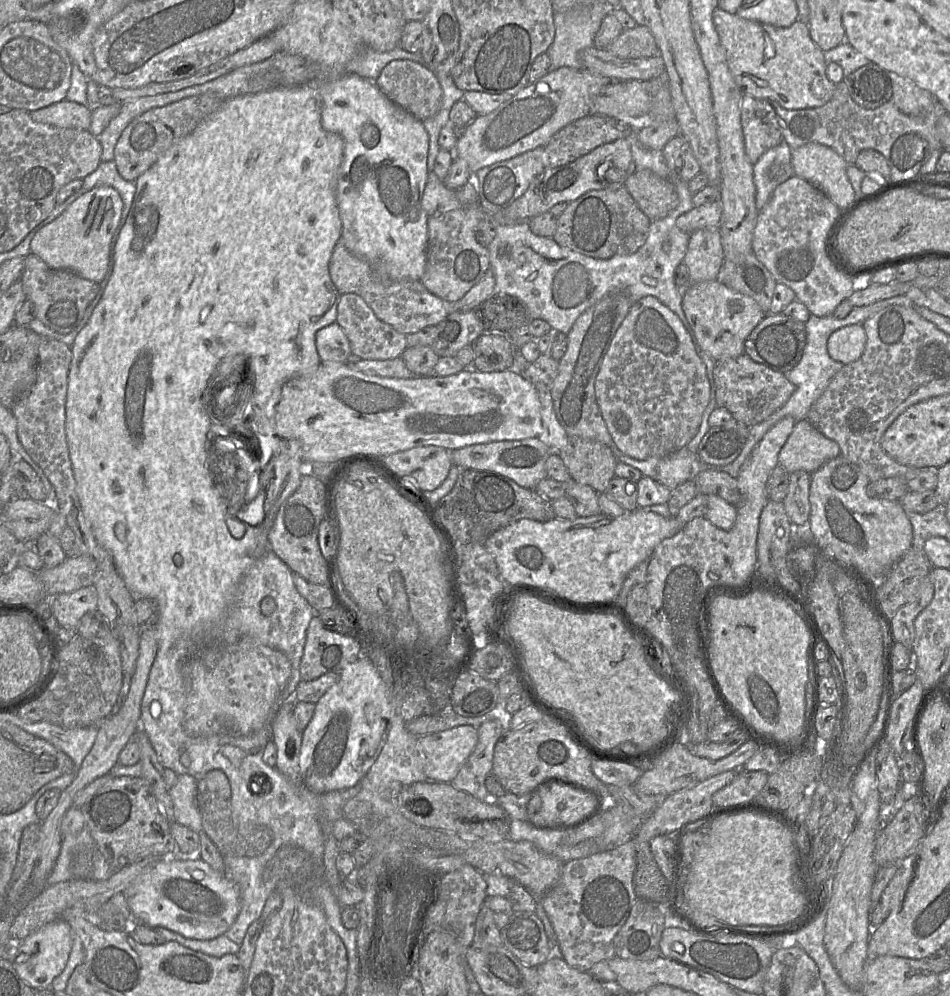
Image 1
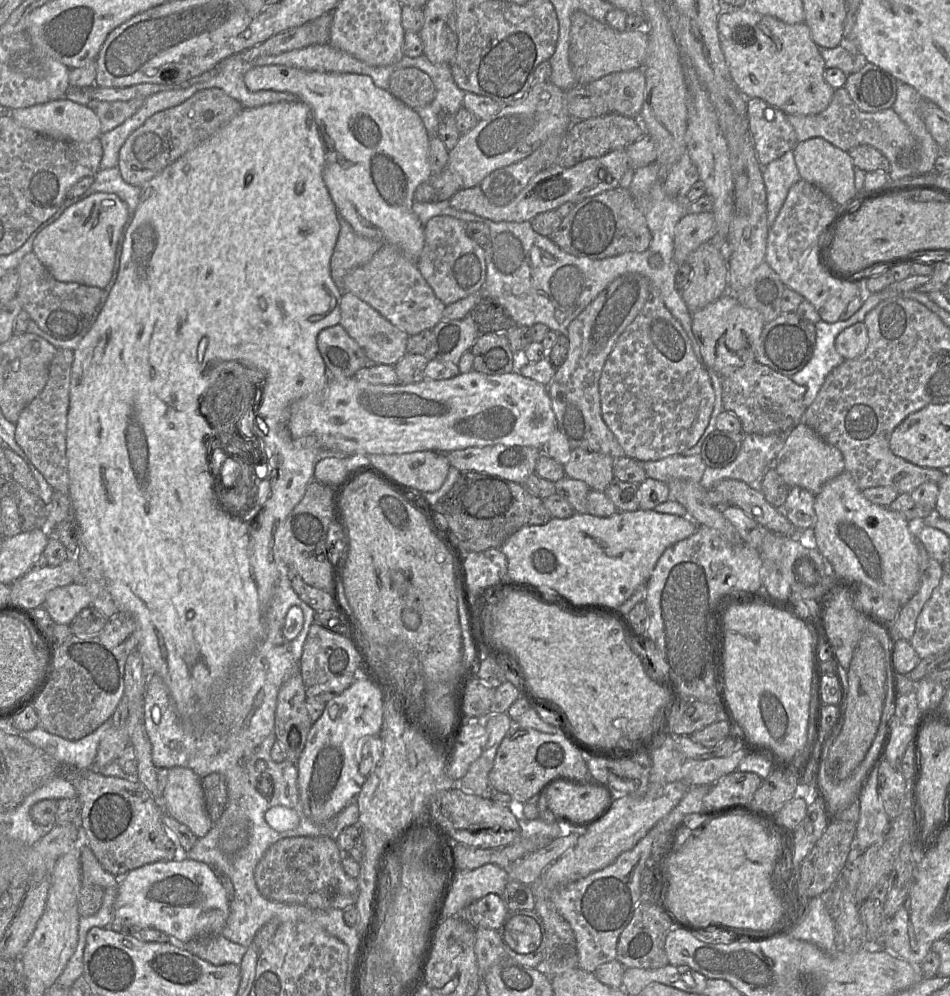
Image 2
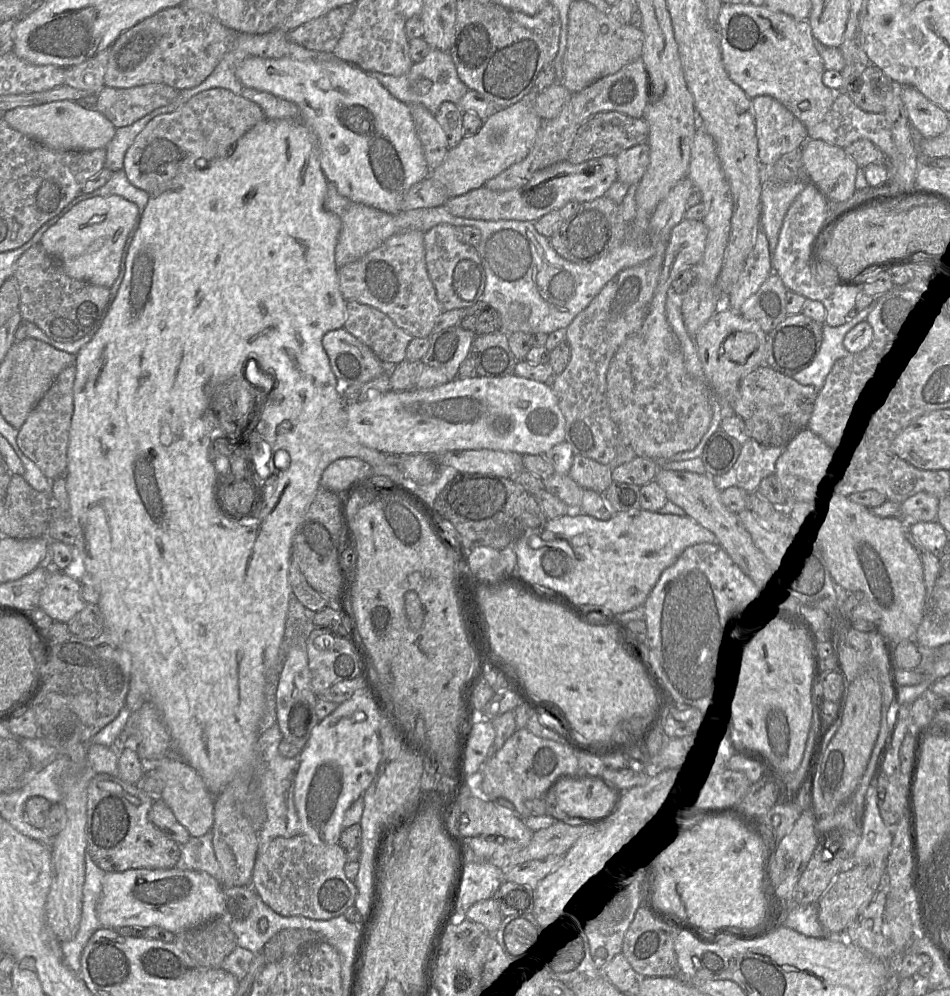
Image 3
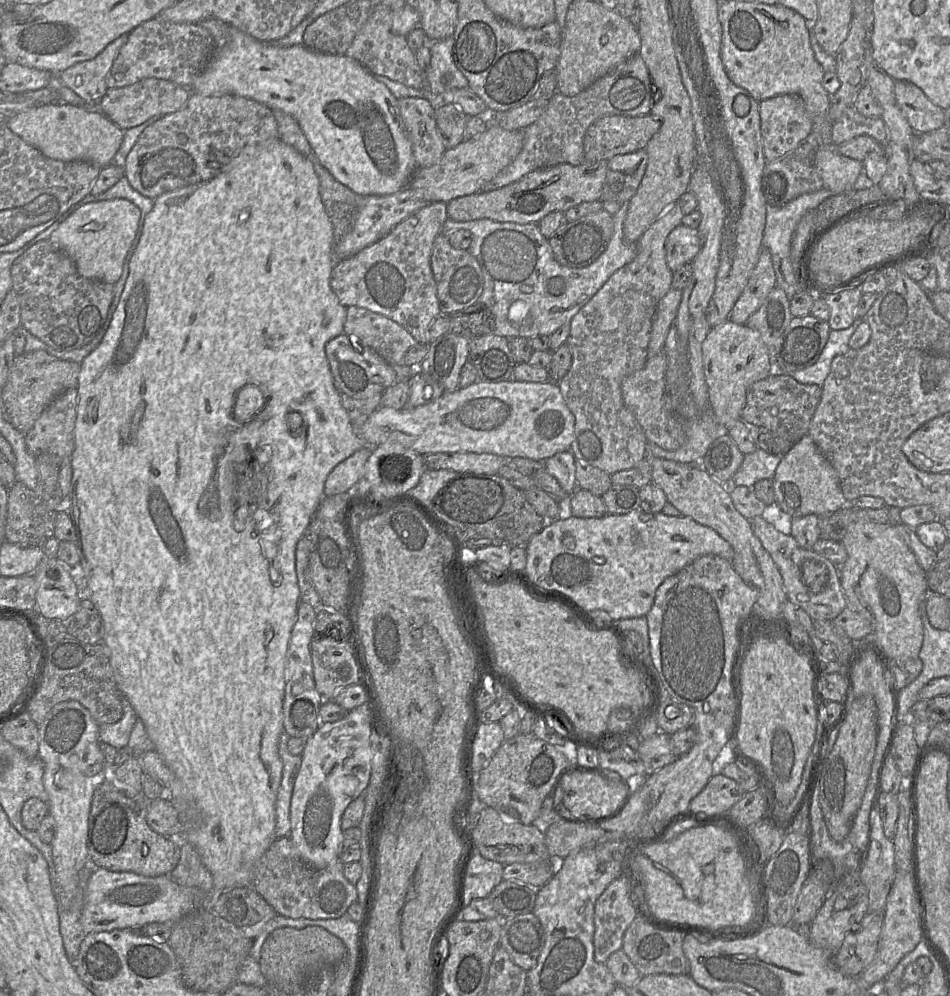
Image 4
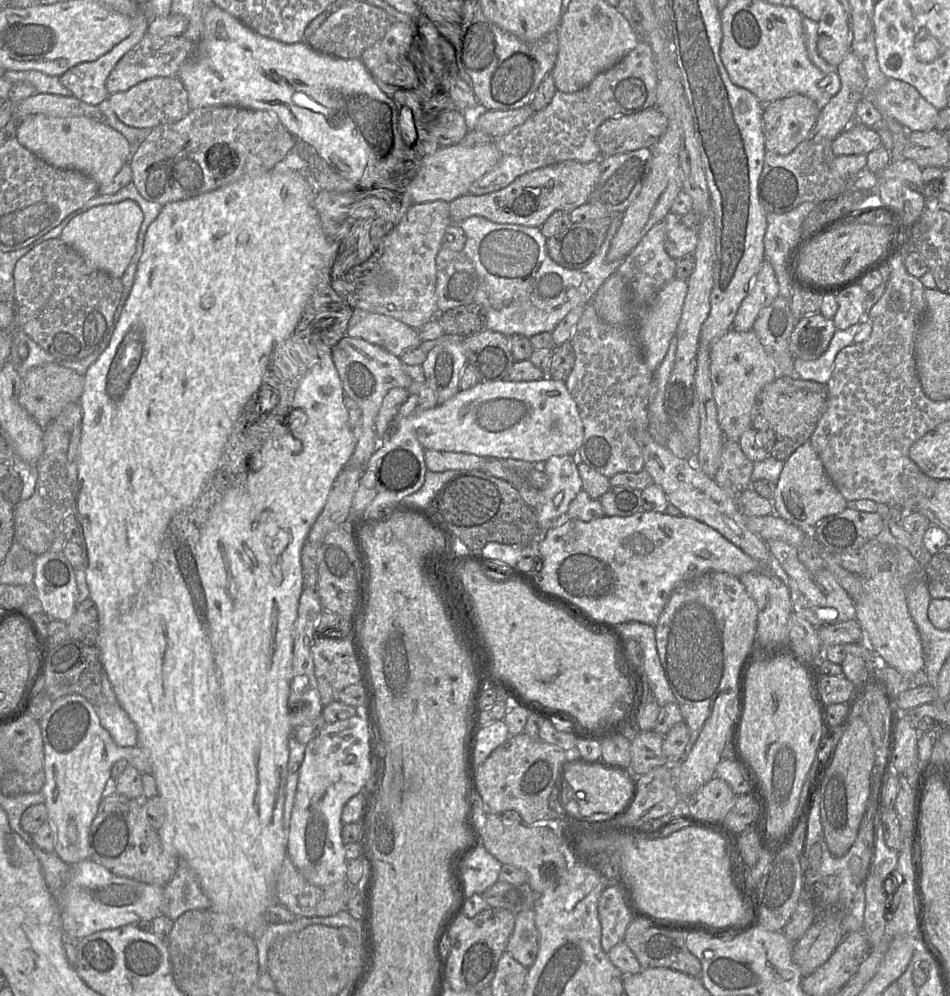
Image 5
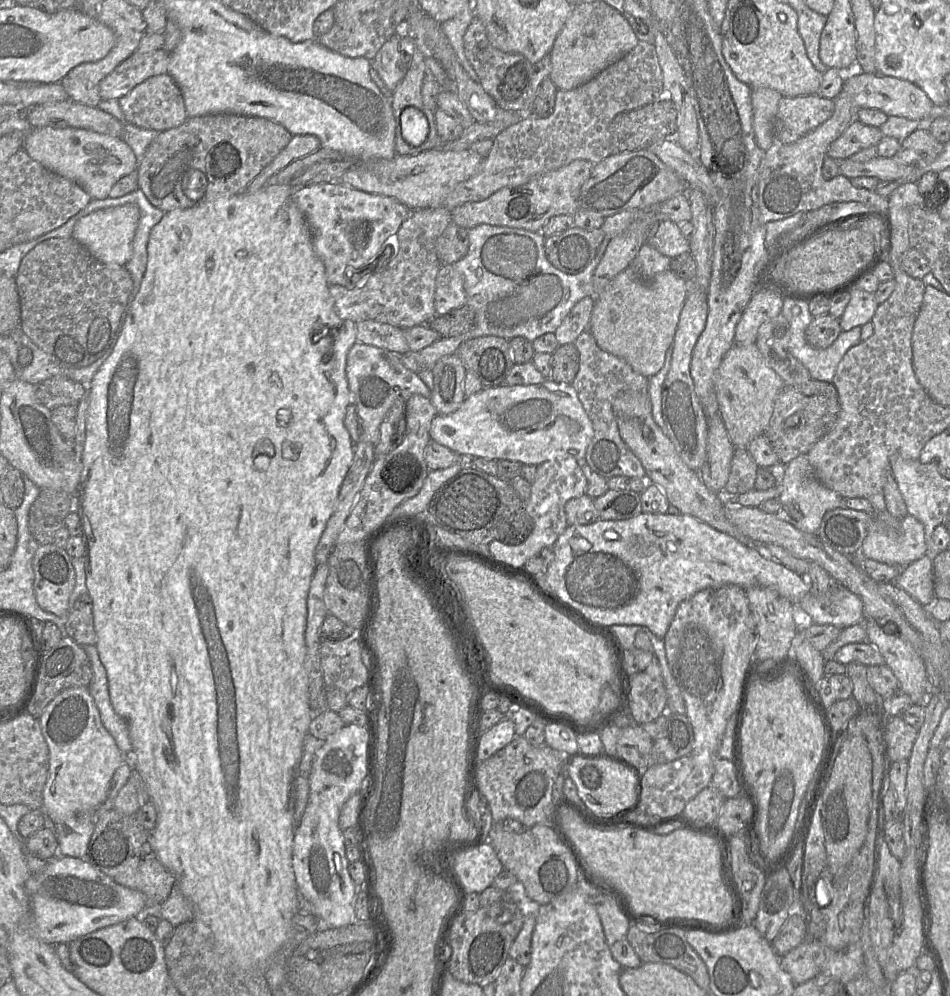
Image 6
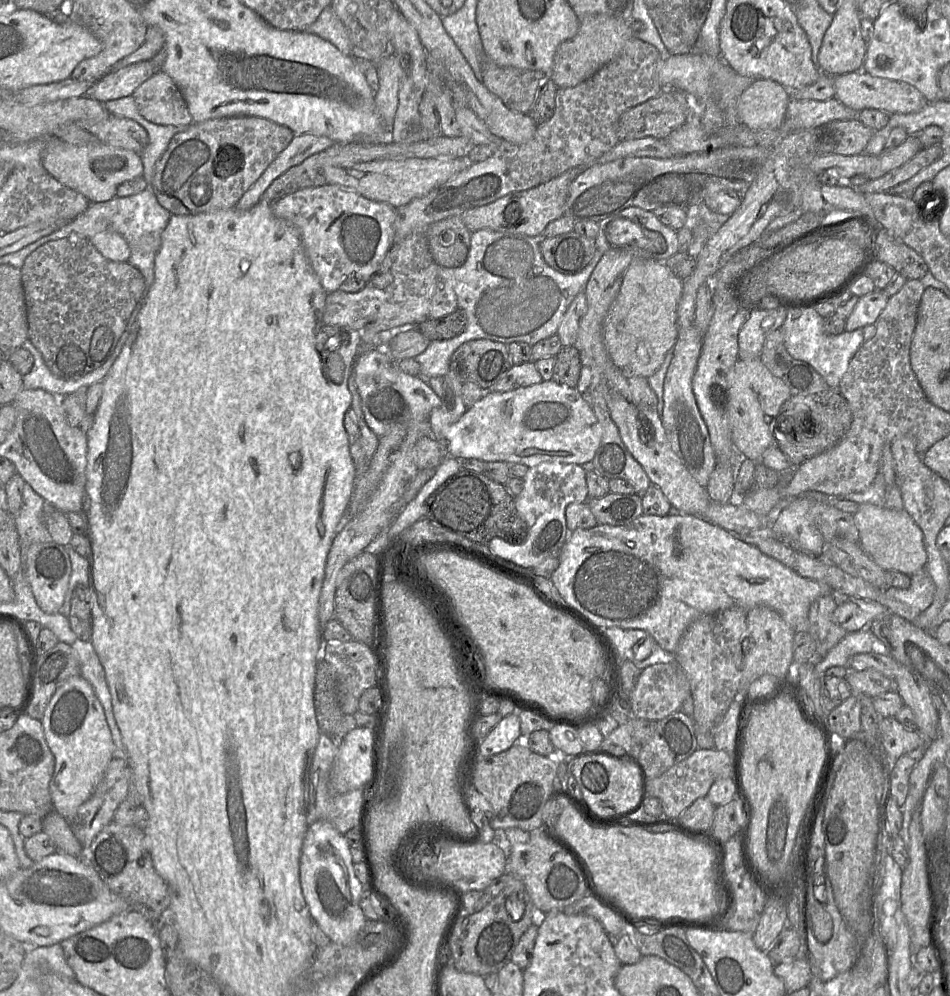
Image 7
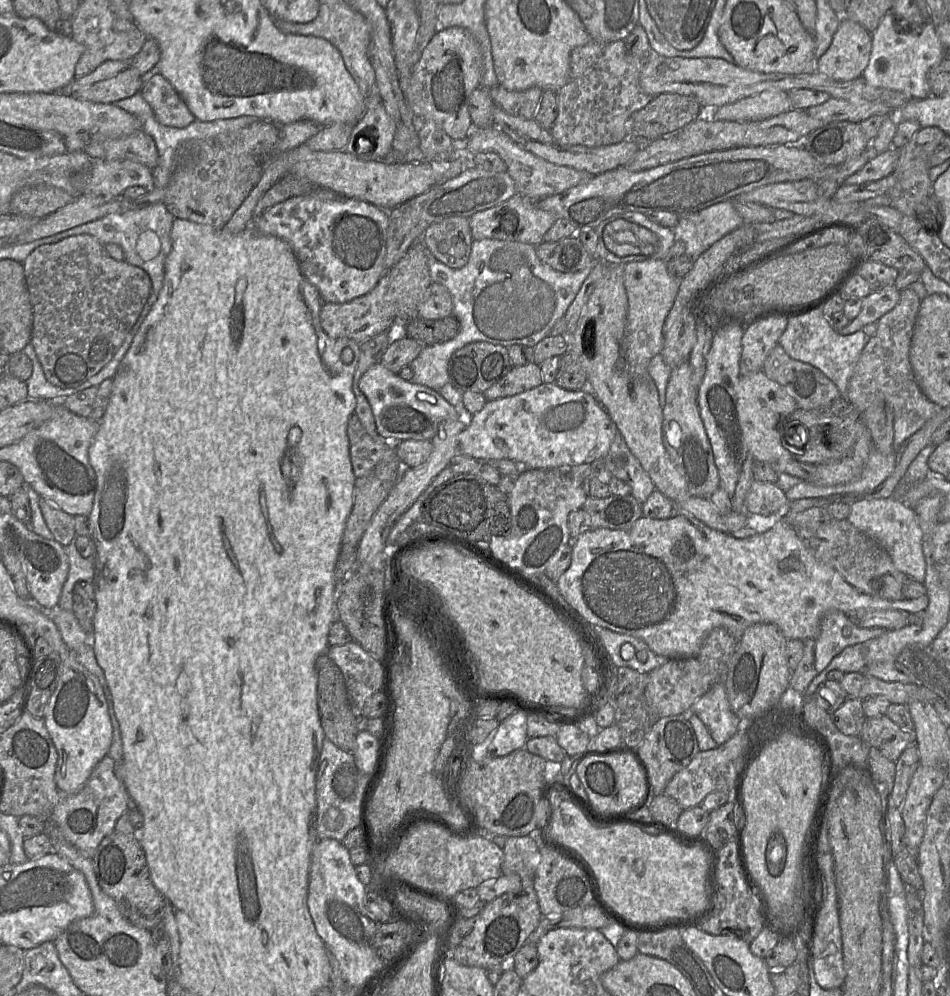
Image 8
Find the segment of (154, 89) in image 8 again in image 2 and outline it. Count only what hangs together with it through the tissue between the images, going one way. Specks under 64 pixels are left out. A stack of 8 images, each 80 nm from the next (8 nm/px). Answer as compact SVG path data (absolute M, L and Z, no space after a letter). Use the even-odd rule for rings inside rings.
M138 97L128 101L98 101L95 113L100 120L102 134L134 115L144 100L145 98Z

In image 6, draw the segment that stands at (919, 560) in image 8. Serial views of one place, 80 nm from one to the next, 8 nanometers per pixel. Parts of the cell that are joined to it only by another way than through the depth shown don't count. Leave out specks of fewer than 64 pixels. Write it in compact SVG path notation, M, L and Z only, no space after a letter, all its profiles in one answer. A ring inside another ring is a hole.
M872 513L874 519L863 541L861 554L868 559L892 566L906 567L926 556L924 525L906 515L899 526L889 526Z

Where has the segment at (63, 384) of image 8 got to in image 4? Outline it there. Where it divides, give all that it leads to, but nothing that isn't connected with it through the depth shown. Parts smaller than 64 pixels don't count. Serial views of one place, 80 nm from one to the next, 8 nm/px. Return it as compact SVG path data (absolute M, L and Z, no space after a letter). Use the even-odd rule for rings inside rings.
M49 239L40 241L30 247L26 252L19 256L12 264L11 268L12 288L15 290L20 302L21 325L32 335L40 339L48 346L61 351L71 351L81 348L88 343L100 343L108 329L113 313L110 313L110 306L114 298L114 284L100 280L88 279L79 274L73 260L63 251L57 249Z

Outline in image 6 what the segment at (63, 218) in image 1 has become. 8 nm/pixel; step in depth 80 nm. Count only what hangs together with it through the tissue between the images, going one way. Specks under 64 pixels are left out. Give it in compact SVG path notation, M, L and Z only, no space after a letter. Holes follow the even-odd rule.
M135 204L99 209L75 223L72 238L83 245L97 260L124 266L132 257L132 240L139 218L140 211Z

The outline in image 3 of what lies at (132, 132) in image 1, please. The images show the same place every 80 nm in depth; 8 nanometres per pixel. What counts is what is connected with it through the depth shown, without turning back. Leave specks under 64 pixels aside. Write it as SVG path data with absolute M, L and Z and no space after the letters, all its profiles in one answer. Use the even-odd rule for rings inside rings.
M211 88L202 91L175 111L158 115L146 124L125 153L123 171L132 185L151 194L182 169L204 168L209 162L230 155L237 141L265 118L264 112L256 103L227 89Z

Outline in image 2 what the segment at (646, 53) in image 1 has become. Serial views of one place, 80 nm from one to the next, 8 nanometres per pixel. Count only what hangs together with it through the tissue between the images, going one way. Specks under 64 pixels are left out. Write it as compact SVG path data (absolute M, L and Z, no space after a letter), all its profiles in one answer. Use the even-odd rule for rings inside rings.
M575 11L571 16L569 62L577 85L588 85L612 73L643 68L647 47L645 28L616 31L582 11Z

